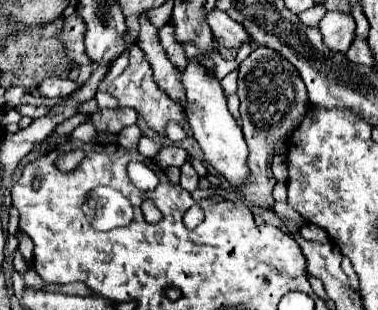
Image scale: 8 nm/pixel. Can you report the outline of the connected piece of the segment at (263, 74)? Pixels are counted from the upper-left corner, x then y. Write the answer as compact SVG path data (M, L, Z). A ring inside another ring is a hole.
M257 46L239 66L239 98L241 98L241 128L249 146L249 168L251 168L251 184L243 188L243 196L261 208L273 206L271 190L275 186L275 178L271 174L273 148L279 140L289 138L291 132L299 126L303 112L309 108L309 98L299 72L291 62L287 62L277 50L267 46Z

